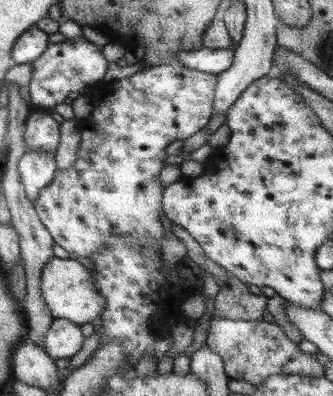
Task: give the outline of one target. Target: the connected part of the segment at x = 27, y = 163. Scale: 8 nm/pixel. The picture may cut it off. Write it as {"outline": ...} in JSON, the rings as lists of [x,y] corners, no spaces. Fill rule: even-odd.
{"outline":[[[31,149],[25,152],[21,160],[17,162],[17,171],[19,171],[19,179],[25,187],[29,201],[34,202],[39,197],[41,189],[47,187],[55,177],[57,171],[55,155],[47,151]]]}

